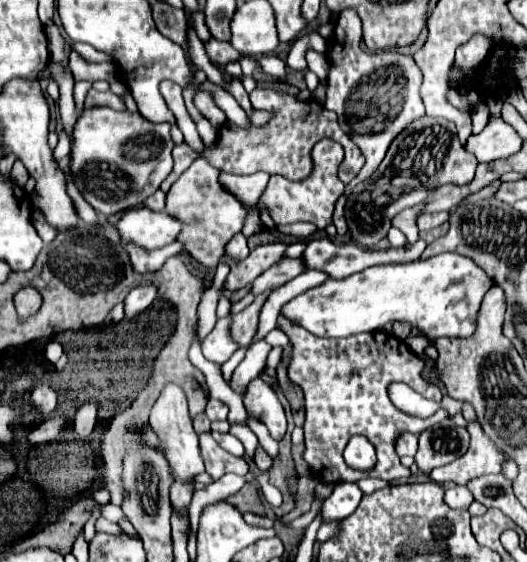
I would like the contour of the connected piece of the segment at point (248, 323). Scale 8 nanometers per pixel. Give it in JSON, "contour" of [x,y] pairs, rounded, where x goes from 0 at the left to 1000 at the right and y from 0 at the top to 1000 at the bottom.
{"contour":[[[516,516],[490,523],[486,534],[471,548],[463,548],[459,555],[440,562],[440,598],[455,616],[471,616],[482,605],[482,598],[490,591],[493,552],[497,552],[497,544],[501,544],[501,537],[509,534],[512,523],[516,523]]]}

